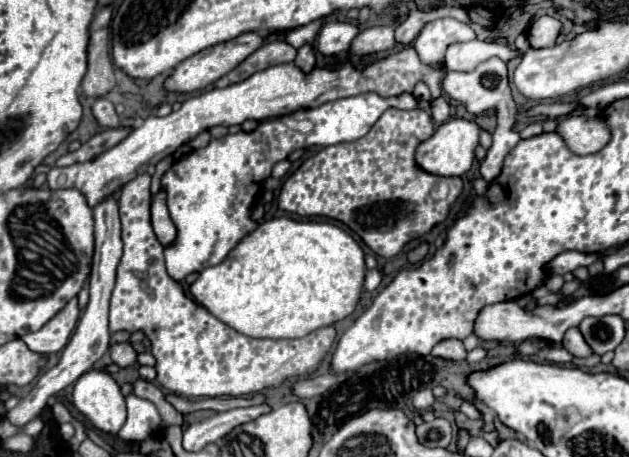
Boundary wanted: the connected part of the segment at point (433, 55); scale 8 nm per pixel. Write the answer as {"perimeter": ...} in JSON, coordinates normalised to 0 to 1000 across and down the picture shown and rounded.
{"perimeter":[[[696,39],[671,61],[655,101],[674,140],[703,140],[706,114],[715,96],[744,88],[754,88],[754,66],[747,53],[728,48],[722,39]]]}

